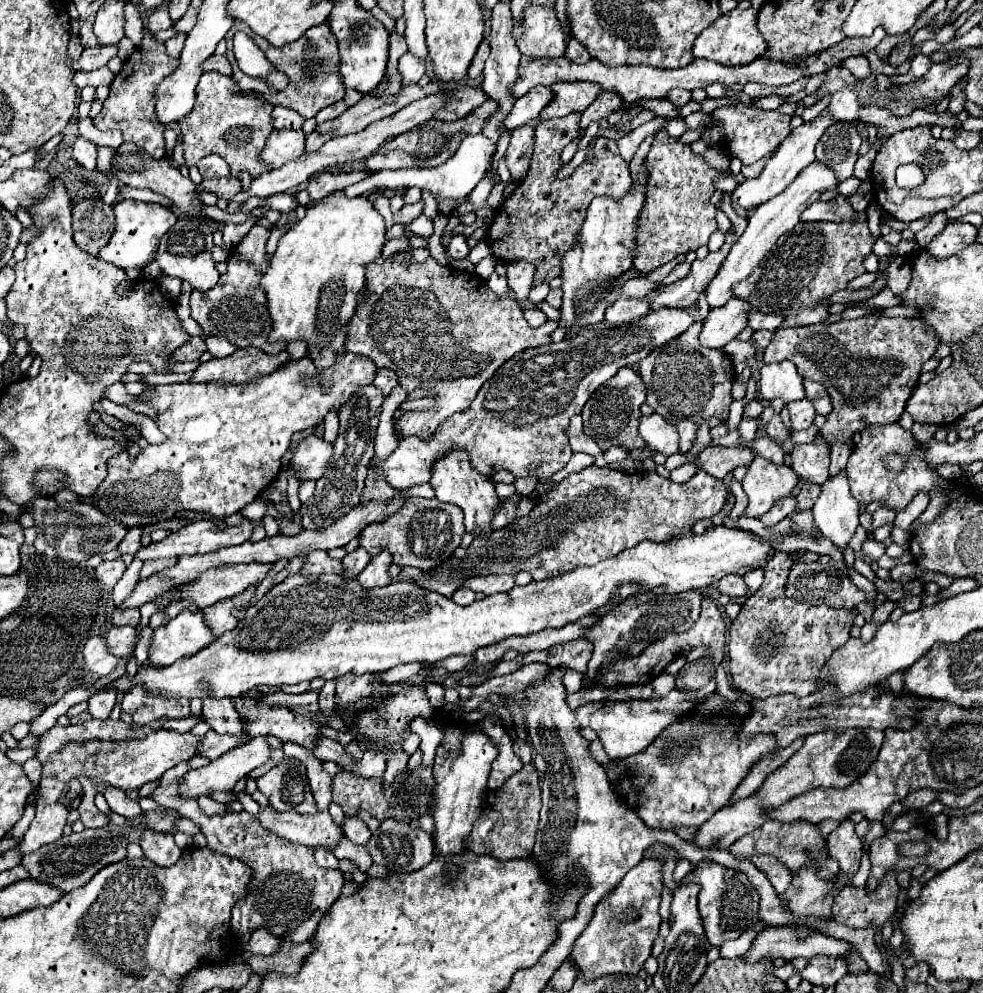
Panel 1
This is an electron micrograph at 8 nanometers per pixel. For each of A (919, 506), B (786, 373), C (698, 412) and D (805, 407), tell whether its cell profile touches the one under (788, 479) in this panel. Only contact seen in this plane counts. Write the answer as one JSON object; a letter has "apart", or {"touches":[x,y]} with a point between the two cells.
{"A":"apart","B":"apart","C":"apart","D":"apart"}

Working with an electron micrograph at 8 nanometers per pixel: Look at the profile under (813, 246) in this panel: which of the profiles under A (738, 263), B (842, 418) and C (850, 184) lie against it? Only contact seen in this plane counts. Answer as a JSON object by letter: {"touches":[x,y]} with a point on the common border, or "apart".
{"A":{"touches":[762,257]},"B":{"touches":[802,325]},"C":"apart"}

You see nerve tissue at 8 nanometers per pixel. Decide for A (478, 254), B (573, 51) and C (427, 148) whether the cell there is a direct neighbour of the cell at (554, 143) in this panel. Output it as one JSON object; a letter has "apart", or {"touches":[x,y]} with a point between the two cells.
{"A":{"touches":[489,246]},"B":"apart","C":"apart"}

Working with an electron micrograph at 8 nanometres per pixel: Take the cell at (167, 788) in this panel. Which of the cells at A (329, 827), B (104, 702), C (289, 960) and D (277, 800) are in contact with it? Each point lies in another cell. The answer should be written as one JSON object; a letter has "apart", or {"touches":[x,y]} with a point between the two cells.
{"A":{"touches":[282,836]},"B":"apart","C":{"touches":[294,943]},"D":"apart"}

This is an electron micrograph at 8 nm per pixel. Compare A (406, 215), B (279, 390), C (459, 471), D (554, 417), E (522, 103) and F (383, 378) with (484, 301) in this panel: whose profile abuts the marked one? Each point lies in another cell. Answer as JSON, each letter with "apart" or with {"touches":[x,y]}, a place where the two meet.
{"A":"apart","B":{"touches":[364,356]},"C":"apart","D":{"touches":[475,396]},"E":"apart","F":{"touches":[392,370]}}

